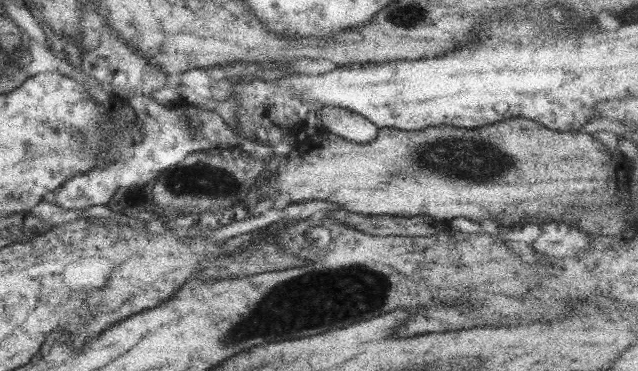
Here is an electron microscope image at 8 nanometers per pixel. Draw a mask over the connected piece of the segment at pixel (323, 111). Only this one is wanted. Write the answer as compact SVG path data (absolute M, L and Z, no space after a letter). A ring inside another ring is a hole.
M321 104L317 109L317 117L326 132L356 144L375 139L378 130L368 119L340 107Z

